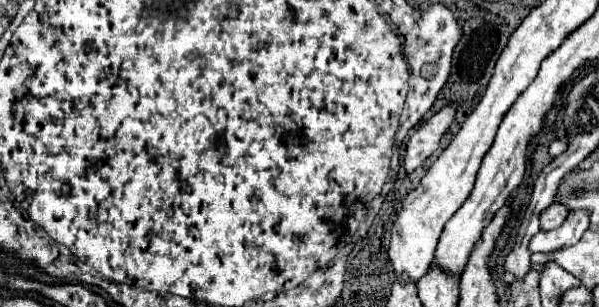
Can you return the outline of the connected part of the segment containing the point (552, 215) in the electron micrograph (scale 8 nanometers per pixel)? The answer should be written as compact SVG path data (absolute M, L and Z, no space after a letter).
M553 203L551 207L547 207L547 209L541 213L541 229L543 229L543 231L551 231L551 229L561 227L563 221L567 219L567 215L569 215L569 207L567 207L567 205Z

